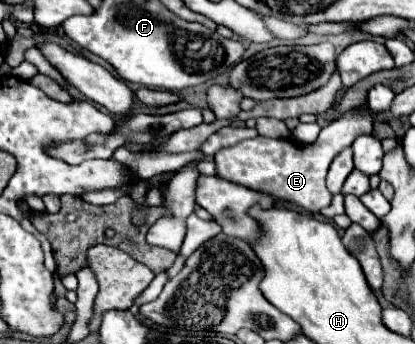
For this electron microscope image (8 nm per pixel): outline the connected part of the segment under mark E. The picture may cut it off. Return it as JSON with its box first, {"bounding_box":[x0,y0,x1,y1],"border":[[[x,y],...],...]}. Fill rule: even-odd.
{"bounding_box":[215,108,373,214],"border":[[[353,108],[345,112],[339,120],[329,122],[321,128],[313,144],[293,142],[289,138],[265,138],[257,136],[215,154],[217,176],[245,188],[253,188],[273,196],[277,202],[293,204],[309,214],[315,214],[331,204],[331,194],[325,186],[325,176],[333,158],[347,146],[353,144],[353,138],[373,132],[373,118],[363,108]]]}

